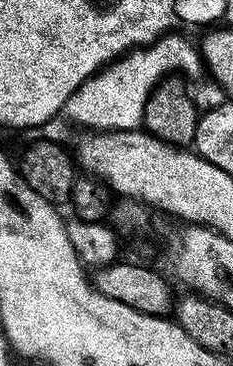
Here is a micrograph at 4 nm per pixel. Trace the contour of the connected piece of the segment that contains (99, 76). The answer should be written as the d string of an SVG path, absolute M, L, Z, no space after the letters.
M181 33L162 35L160 39L147 47L139 47L113 60L108 67L101 68L88 78L79 90L65 102L62 116L48 119L43 125L24 127L20 130L24 144L37 143L39 140L49 140L52 143L66 142L64 119L75 125L85 127L84 130L95 133L107 131L135 130L142 126L145 117L145 106L149 94L157 88L162 79L174 73L197 75L203 71L203 60L200 50L189 39L184 39Z

